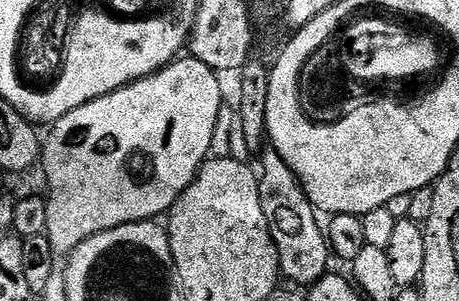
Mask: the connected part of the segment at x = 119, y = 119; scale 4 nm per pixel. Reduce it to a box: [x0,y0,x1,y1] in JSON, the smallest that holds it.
[40,57,224,257]

